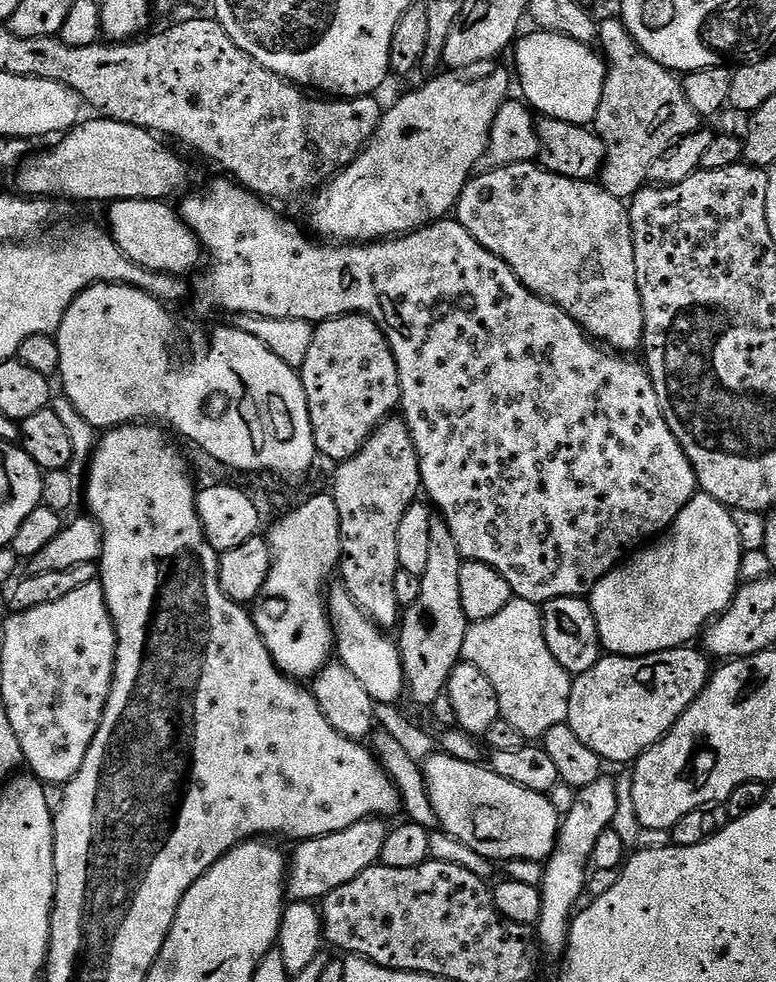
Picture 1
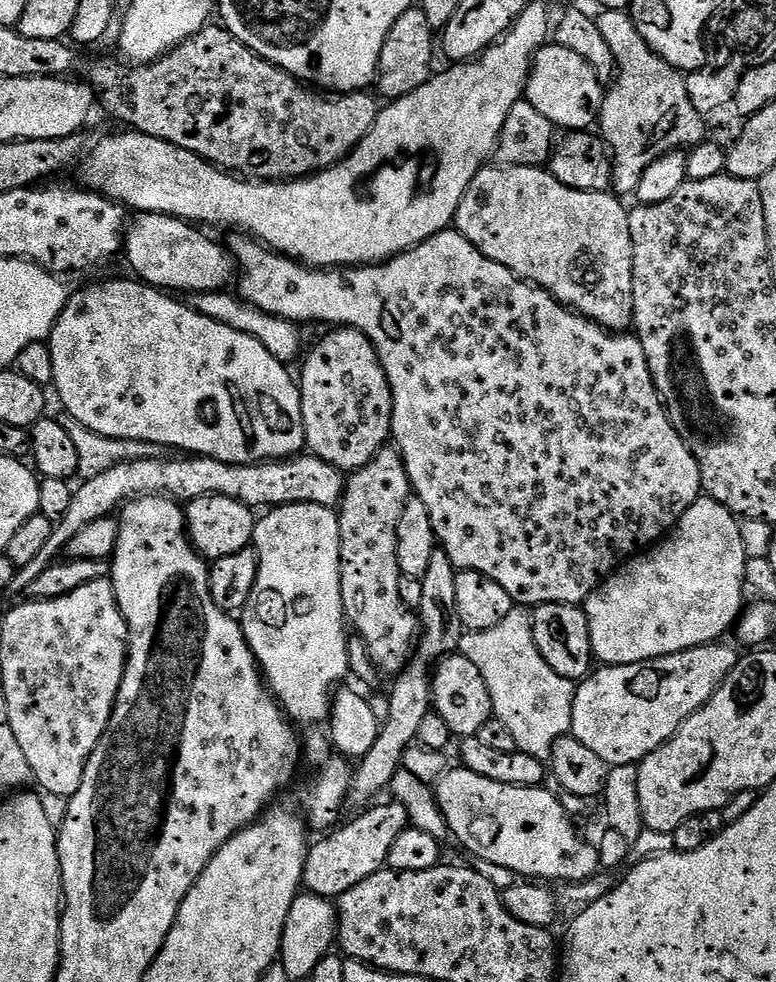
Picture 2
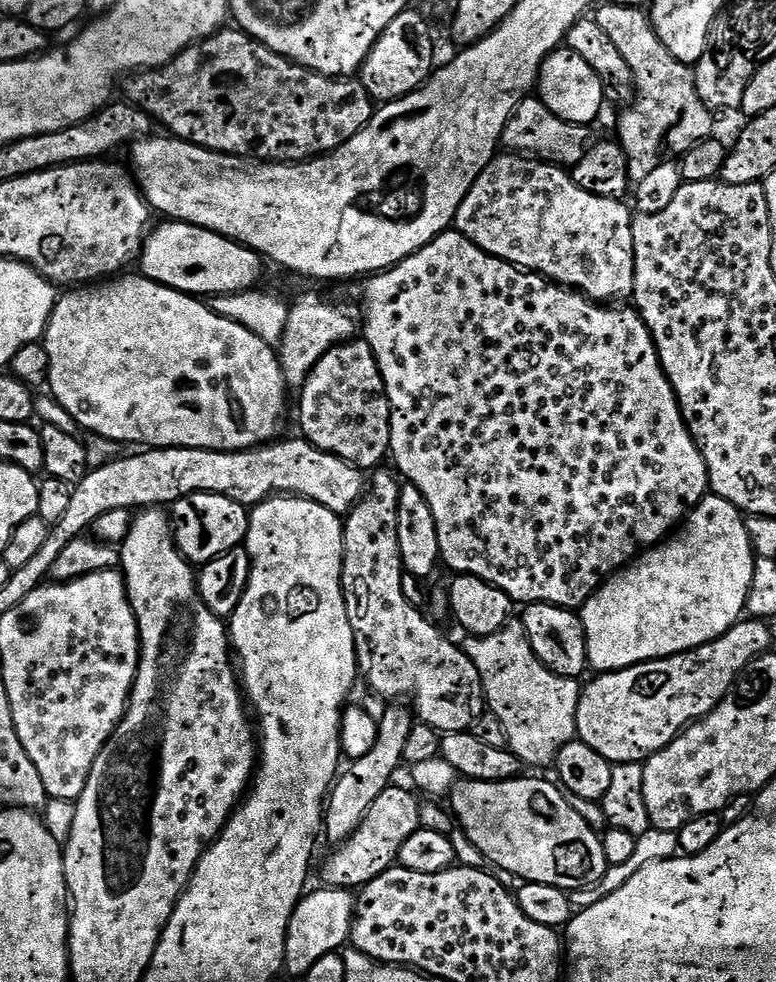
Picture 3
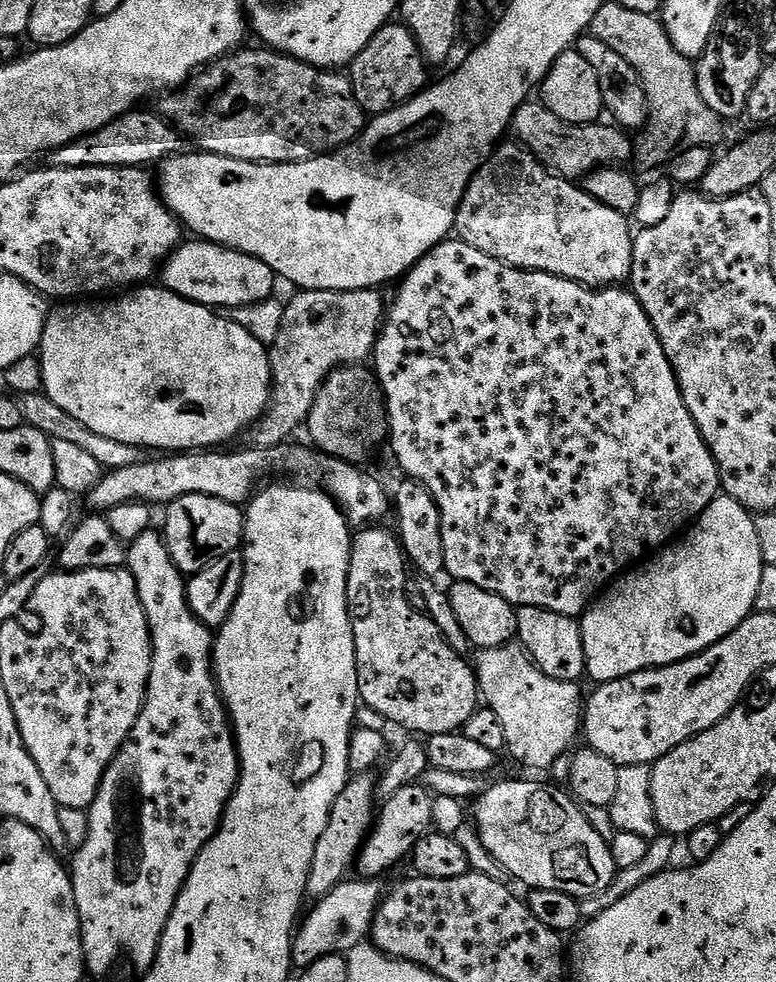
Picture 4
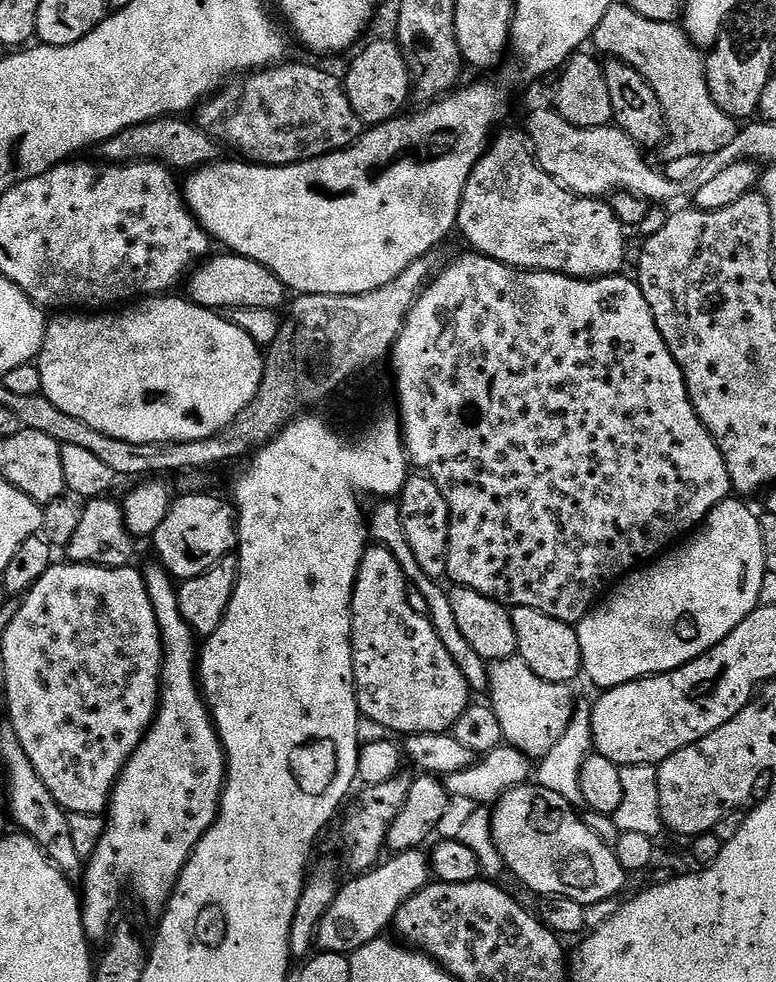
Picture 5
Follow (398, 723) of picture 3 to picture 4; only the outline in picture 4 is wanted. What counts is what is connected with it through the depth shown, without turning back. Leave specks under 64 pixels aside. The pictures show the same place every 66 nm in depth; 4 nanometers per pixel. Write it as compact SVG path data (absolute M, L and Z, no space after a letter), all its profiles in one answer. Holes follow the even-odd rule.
M372 774L353 775L342 790L342 794L338 794L330 810L326 830L322 830L322 838L318 838L318 846L314 846L314 862L310 862L310 878L306 893L309 901L321 900L323 896L330 894L330 890L343 884L349 875L348 867L351 864L353 867L357 863L360 850L364 847L378 812L377 796L378 780Z

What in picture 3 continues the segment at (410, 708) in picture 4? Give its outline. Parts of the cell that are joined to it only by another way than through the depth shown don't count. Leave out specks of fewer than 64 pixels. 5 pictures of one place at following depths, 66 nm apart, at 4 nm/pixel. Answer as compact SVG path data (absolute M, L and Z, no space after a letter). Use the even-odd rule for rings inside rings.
M376 470L371 473L370 491L343 521L344 601L346 614L350 618L350 628L354 630L358 672L363 683L365 680L371 691L389 702L400 702L403 701L400 700L403 696L416 695L414 712L419 723L428 724L441 734L467 732L475 725L476 719L486 711L482 678L478 674L478 666L474 666L474 662L464 653L463 647L459 643L451 644L431 624L433 621L421 609L412 606L402 592L405 571L398 550L396 513L402 484L391 471L390 473L384 471Z

